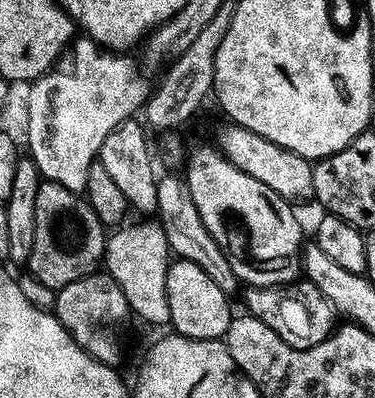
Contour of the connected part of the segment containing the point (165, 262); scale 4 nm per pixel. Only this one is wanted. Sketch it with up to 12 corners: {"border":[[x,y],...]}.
{"border":[[158,222],[108,234],[102,266],[131,314],[171,318],[172,249]]}

